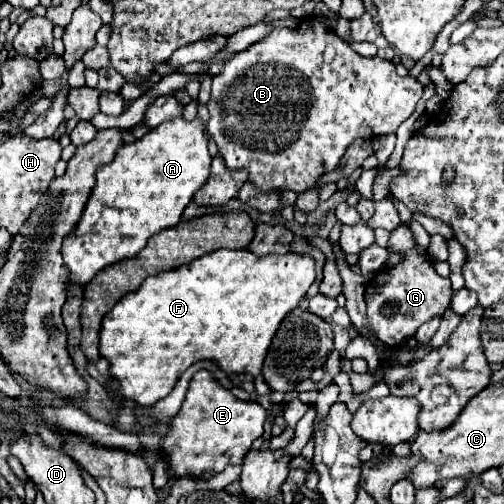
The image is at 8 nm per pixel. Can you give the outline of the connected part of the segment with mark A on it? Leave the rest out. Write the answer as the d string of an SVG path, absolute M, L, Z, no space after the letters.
M178 118L172 122L162 122L160 126L152 128L144 138L136 140L134 144L124 144L116 152L116 158L110 164L98 166L96 186L92 188L92 194L82 212L82 218L78 226L64 238L64 244L62 244L64 264L70 270L66 286L70 288L72 284L76 284L84 288L104 266L114 264L122 258L136 256L146 246L152 234L164 228L176 226L180 222L184 208L190 204L194 192L208 180L210 162L212 162L212 156L208 152L208 136L204 134L202 122L198 118L192 122Z

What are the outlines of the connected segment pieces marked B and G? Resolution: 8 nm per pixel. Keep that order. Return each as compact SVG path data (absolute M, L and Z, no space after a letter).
M310 16L308 20L304 20L298 28L290 30L290 28L274 28L262 42L256 42L254 46L238 52L232 60L228 60L224 64L224 70L220 74L216 74L212 78L212 98L210 98L210 104L208 104L208 110L210 110L210 122L206 126L206 132L216 140L218 144L218 150L220 150L220 156L224 158L226 166L230 170L238 170L238 168L246 168L250 172L250 180L264 192L268 190L278 190L278 188L286 188L286 190L294 190L294 192L304 192L308 190L310 186L314 186L314 182L324 174L324 172L330 172L336 168L336 164L340 162L342 154L346 152L348 144L354 140L354 138L372 138L372 136L382 136L382 134L390 134L390 132L396 132L396 128L414 114L416 110L416 104L418 100L422 98L422 92L424 92L424 86L416 80L416 78L402 78L396 74L396 68L394 68L394 62L390 60L384 60L384 58L378 58L378 56L372 56L372 58L366 58L366 56L360 56L358 52L354 52L350 48L348 42L344 42L334 30L330 30L328 26L324 26L318 18Z
M406 224L398 226L388 242L388 248L392 252L400 252L404 256L404 260L398 266L392 268L382 268L368 284L366 284L366 318L370 324L370 330L374 332L374 336L388 348L398 348L402 346L408 338L412 338L416 334L416 330L432 320L432 318L440 318L446 308L450 306L450 298L452 298L452 286L448 278L442 278L436 274L434 270L434 262L430 260L430 256L416 248L412 232Z

